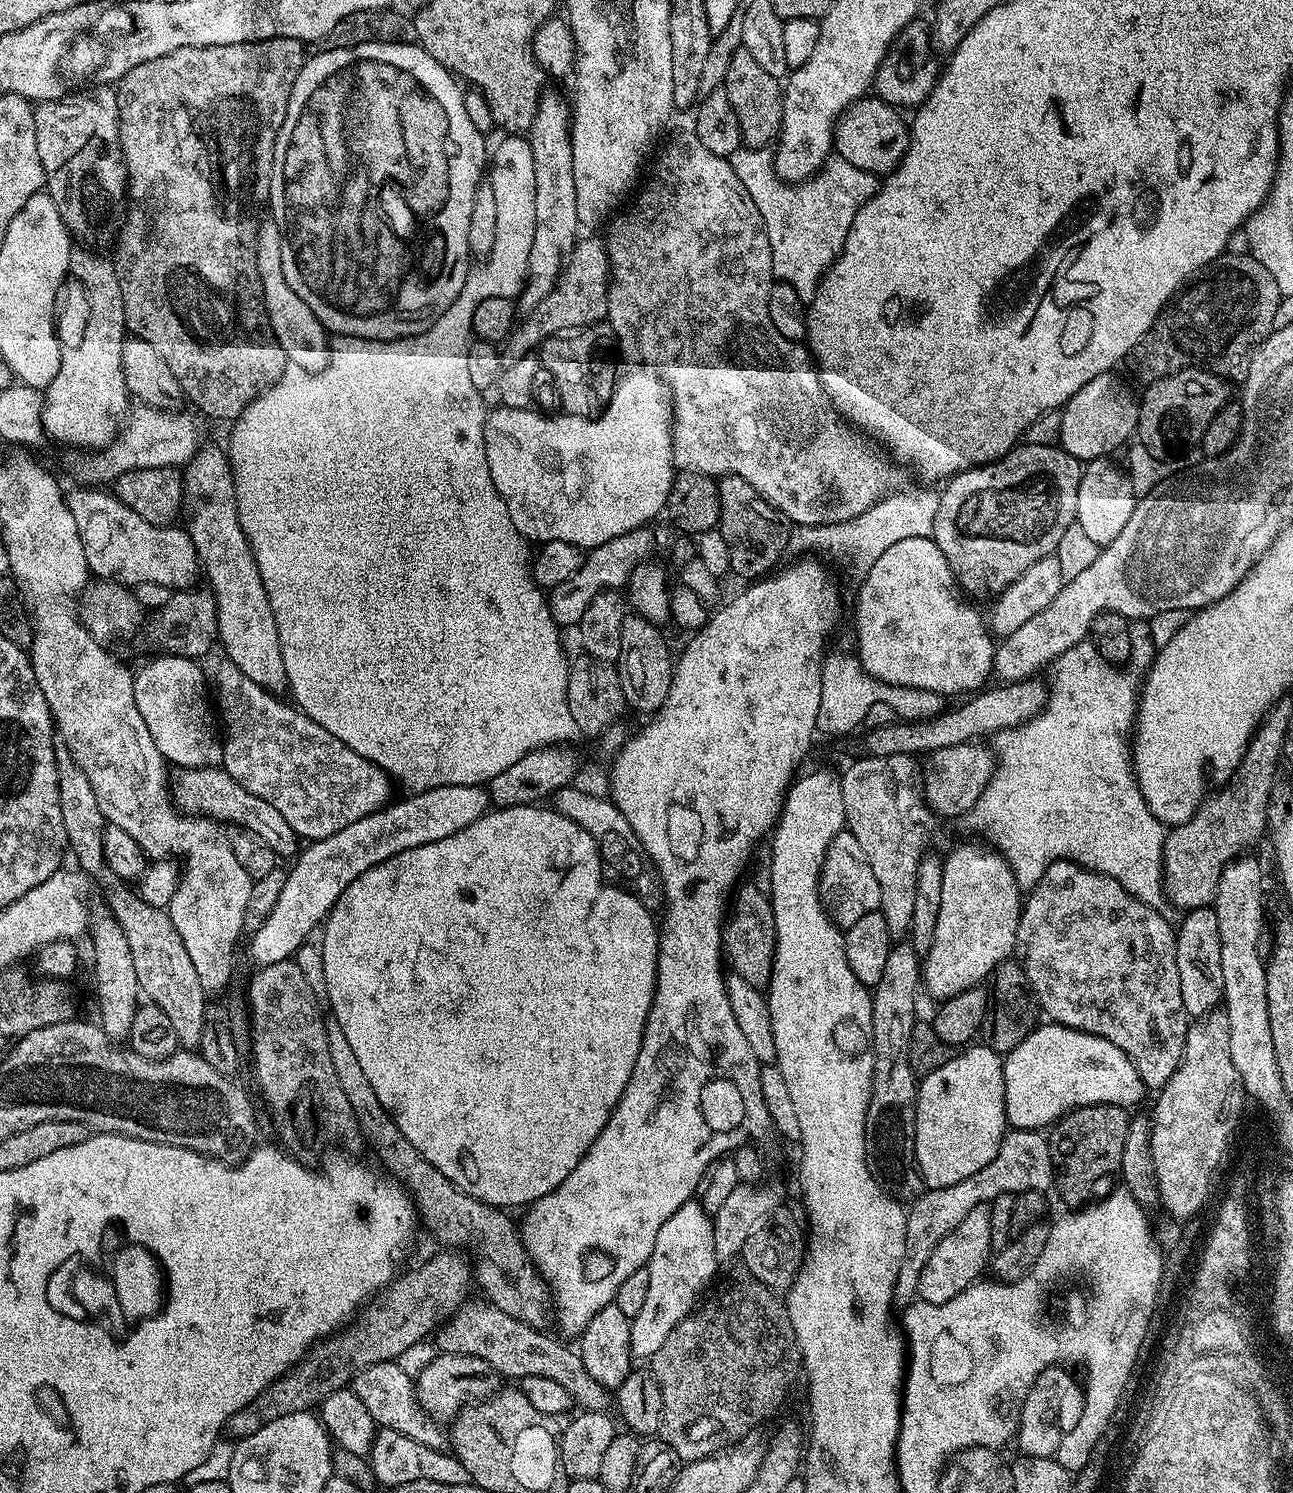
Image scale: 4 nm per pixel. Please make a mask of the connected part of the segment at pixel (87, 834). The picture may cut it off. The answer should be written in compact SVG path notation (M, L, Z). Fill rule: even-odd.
M57 747L56 765L58 794L68 835L68 848L71 855L73 852L77 862L80 863L77 864L79 871L93 881L100 880L101 886L109 890L106 904L122 926L122 934L126 934L126 943L130 946L130 955L134 957L134 974L138 974L141 993L169 1016L177 1041L185 1049L199 1049L202 1030L206 1023L206 1015L204 1016L206 993L202 990L202 982L198 982L198 974L190 962L190 954L186 954L186 946L182 946L178 930L174 930L174 922L170 922L165 909L150 906L150 902L143 900L135 891L130 892L129 885L121 882L114 870L106 867L104 864L106 821L100 813L98 798L94 798L94 786L90 786L90 778L86 778L82 766L74 762L68 748Z

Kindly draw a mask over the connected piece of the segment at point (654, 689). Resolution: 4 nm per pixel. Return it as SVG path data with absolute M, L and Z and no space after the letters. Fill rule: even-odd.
M637 614L625 615L622 622L621 653L615 661L617 672L620 673L620 685L624 695L625 705L636 712L648 712L654 714L666 702L666 694L670 694L670 682L672 681L672 670L674 667L674 652L668 649L664 641L661 629L652 624L646 618Z

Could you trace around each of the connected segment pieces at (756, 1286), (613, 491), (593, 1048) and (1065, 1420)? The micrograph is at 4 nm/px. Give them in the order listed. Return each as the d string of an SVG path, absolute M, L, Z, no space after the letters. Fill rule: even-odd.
M737 1268L737 1272L715 1285L716 1293L712 1297L709 1295L674 1326L662 1348L650 1359L650 1371L662 1390L662 1422L658 1436L684 1462L715 1456L729 1442L755 1433L763 1420L770 1419L779 1410L780 1403L788 1396L788 1387L796 1380L796 1371L799 1373L802 1368L800 1347L796 1345L796 1331L790 1322L787 1303L758 1282L747 1268Z
M636 366L619 377L616 381L616 390L609 401L607 408L596 419L558 414L551 420L548 416L536 412L532 408L506 408L496 406L496 409L487 413L484 422L484 445L486 446L486 462L490 466L490 478L498 490L498 494L506 502L506 510L510 510L510 522L529 542L570 542L581 550L591 550L610 542L610 538L618 538L622 534L632 532L635 528L645 527L656 515L665 511L668 495L672 489L674 479L674 465L672 463L672 396L668 392L659 372L655 368Z
M531 804L518 805L513 808L497 807L489 810L485 816L478 818L466 830L458 830L458 834L450 834L450 838L438 838L438 842L426 842L426 846L414 846L414 850L402 850L402 854L394 854L394 858L386 858L386 862L378 862L370 870L366 870L350 886L346 886L344 893L338 898L338 902L328 912L328 918L322 925L324 941L319 941L318 947L322 956L322 967L325 971L326 980L326 1003L332 1007L331 1019L338 1026L342 1026L342 1034L346 1034L346 1042L350 1042L350 1050L358 1058L362 1065L362 1074L370 1081L370 1086L374 1086L374 1094L378 1094L378 1102L392 1117L392 1120L402 1130L406 1142L430 1162L430 1166L440 1170L458 1188L466 1194L470 1194L475 1200L480 1200L484 1204L493 1204L496 1208L513 1210L512 1208L523 1209L525 1206L533 1204L538 1198L550 1194L550 1190L558 1187L582 1162L586 1150L602 1134L614 1106L622 1098L626 1090L626 1082L630 1082L630 1074L634 1070L634 1062L638 1062L638 1050L642 1046L642 1038L646 1030L646 1022L650 1014L650 1006L654 1002L656 993L656 971L658 970L658 950L660 949L660 932L658 924L652 921L653 913L634 895L631 891L620 888L604 888L604 868L602 857L596 849L594 838L582 828L556 812L551 807L540 808Z
M1062 1366L1055 1368L1044 1368L1036 1376L1034 1382L1029 1385L1027 1394L1022 1398L1020 1406L1020 1424L1019 1420L1014 1434L1015 1443L1018 1442L1019 1453L1030 1457L1055 1457L1057 1450L1067 1441L1076 1420L1081 1415L1080 1391L1078 1387L1078 1378L1071 1375L1069 1369Z

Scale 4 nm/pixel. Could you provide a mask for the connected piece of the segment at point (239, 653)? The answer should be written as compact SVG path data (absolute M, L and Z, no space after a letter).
M201 447L189 464L183 465L184 489L182 490L182 506L180 516L183 527L194 542L196 556L200 560L203 575L208 575L207 587L216 597L218 610L218 644L224 647L223 655L231 660L250 682L258 682L267 692L283 693L288 687L286 670L282 662L282 646L278 642L278 626L274 622L274 612L270 610L270 602L262 576L258 574L258 562L250 550L250 544L242 526L238 522L238 502L236 487L232 477L232 466L228 462L225 449Z

